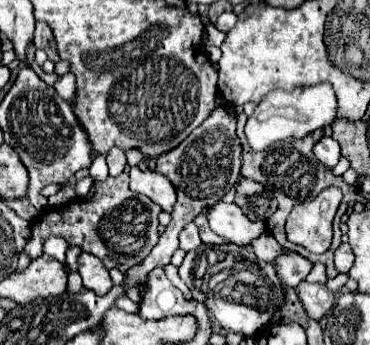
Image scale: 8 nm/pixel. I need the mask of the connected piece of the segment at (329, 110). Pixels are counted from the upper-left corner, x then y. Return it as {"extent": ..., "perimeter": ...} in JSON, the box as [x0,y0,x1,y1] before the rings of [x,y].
{"extent":[245,83,337,151],"perimeter":[[[321,83],[321,85],[309,85],[309,87],[295,87],[293,91],[283,91],[275,89],[263,97],[253,115],[247,119],[245,125],[245,135],[253,151],[263,151],[275,141],[283,139],[301,139],[313,133],[315,129],[323,129],[335,121],[337,113],[337,97],[331,85]]]}

